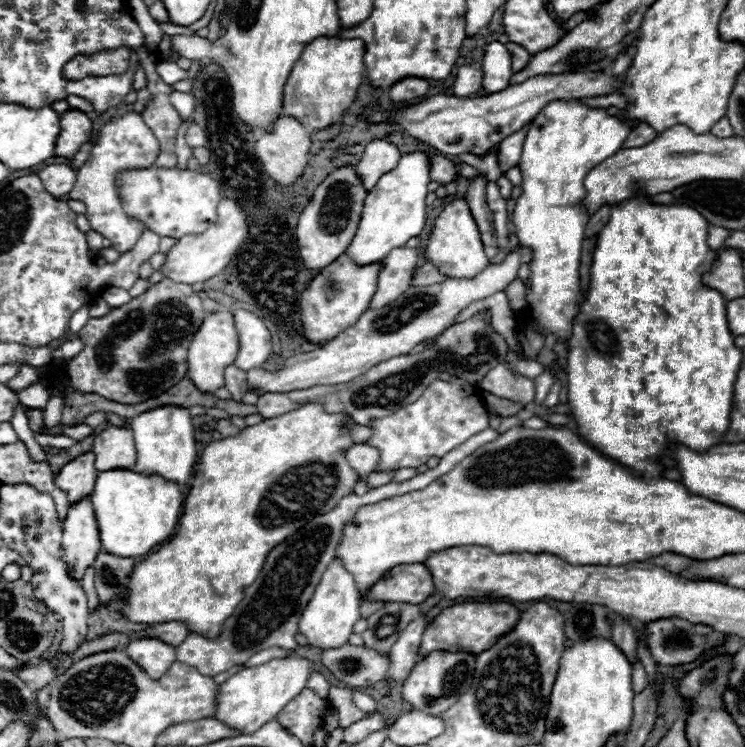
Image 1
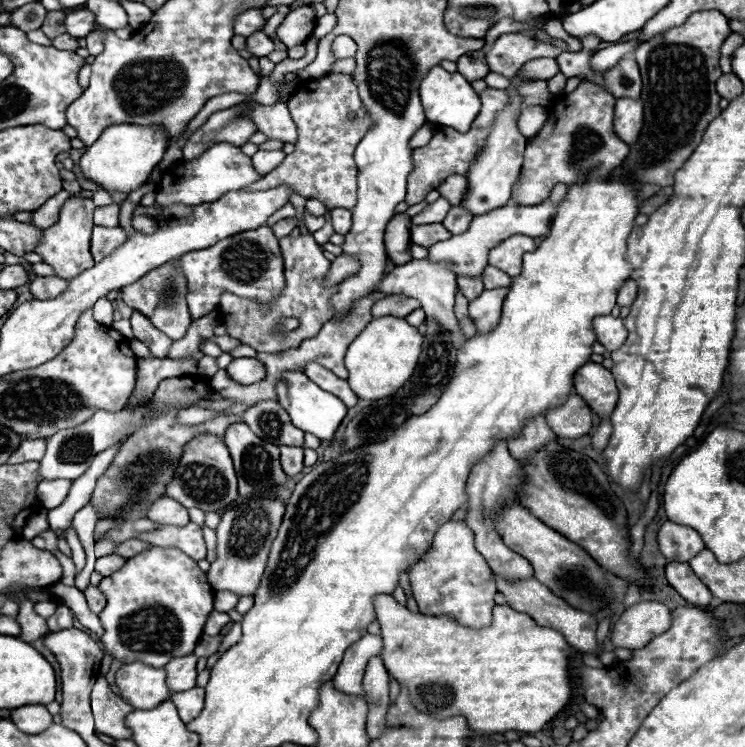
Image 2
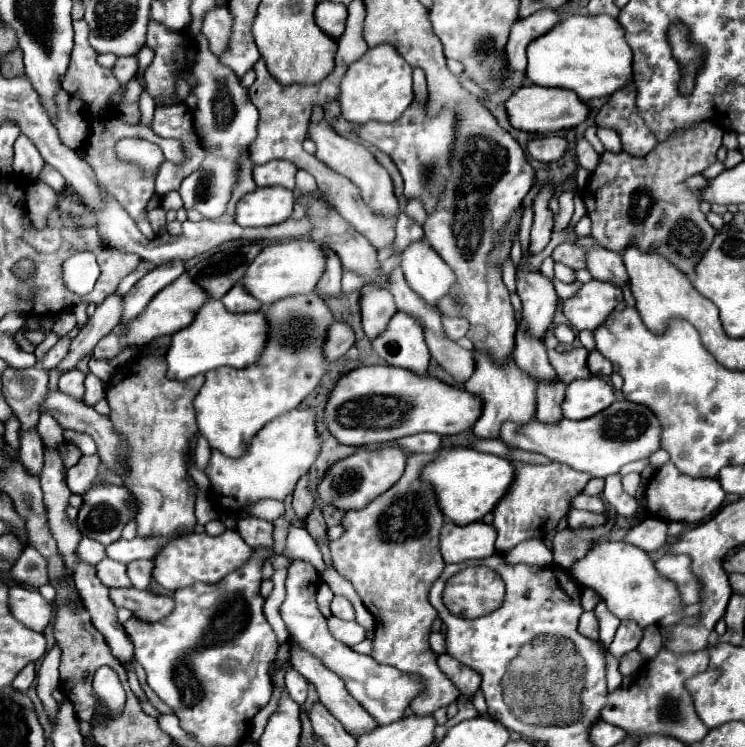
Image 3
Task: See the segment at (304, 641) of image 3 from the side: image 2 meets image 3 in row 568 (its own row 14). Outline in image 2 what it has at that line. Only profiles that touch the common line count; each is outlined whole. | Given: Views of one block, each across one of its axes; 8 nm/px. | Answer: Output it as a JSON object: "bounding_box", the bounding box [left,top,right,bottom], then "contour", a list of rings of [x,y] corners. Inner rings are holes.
{"bounding_box":[276,4,316,48],"contour":[[[304,4],[296,10],[290,10],[276,32],[278,32],[278,38],[288,48],[292,48],[292,46],[306,42],[314,30],[314,26],[316,26],[316,14],[314,14],[310,4]]]}

